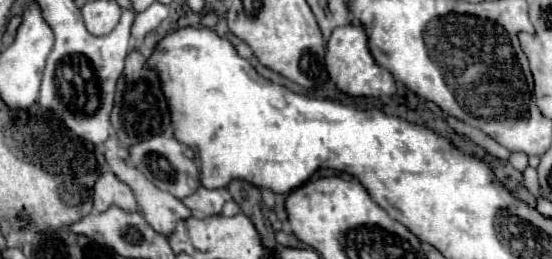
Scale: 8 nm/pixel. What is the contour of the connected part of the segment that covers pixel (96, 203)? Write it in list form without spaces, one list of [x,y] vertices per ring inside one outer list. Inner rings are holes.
[[[101,172],[93,186],[93,212],[107,210],[109,206],[121,206],[123,210],[137,210],[133,192],[113,172]]]

